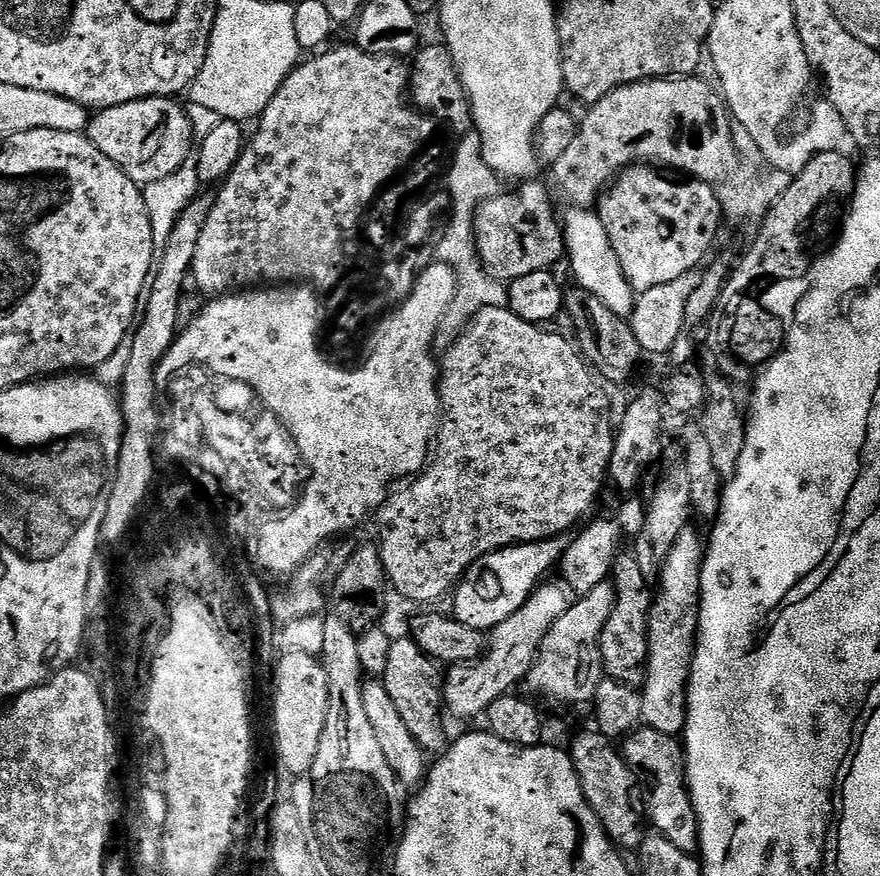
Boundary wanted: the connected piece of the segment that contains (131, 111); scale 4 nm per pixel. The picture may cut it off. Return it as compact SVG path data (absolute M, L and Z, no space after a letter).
M151 96L122 106L99 109L89 119L88 140L117 164L134 183L145 186L173 174L193 155L194 135L190 118L179 99Z

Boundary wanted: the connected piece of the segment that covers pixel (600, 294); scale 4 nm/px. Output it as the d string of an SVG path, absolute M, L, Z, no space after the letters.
M572 206L569 212L562 216L564 229L564 247L566 249L566 264L572 267L572 276L577 280L579 291L588 292L598 302L606 302L616 316L631 317L636 311L638 294L630 286L626 274L622 270L622 262L614 252L610 242L610 234L606 234L606 226L602 226L599 215L584 206Z

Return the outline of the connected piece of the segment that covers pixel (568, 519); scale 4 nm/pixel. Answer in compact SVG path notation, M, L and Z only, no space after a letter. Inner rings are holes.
M507 306L487 308L476 315L471 324L453 340L452 347L443 353L444 360L442 356L442 367L438 372L442 419L434 441L434 455L424 471L411 482L400 486L405 488L397 487L374 516L374 521L376 520L377 526L380 527L378 547L388 575L388 583L400 597L413 605L428 604L431 600L442 599L444 595L445 599L459 584L465 570L478 562L478 558L496 552L499 548L514 548L517 544L563 536L571 533L571 528L579 520L587 521L593 515L591 512L600 500L604 480L606 484L610 476L609 468L616 441L612 404L604 393L605 385L594 375L588 361L580 355L577 345L571 339L568 341L566 337L548 331L552 330L545 330L541 325L518 318Z

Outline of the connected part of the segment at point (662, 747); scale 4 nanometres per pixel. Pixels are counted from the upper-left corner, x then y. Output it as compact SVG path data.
M641 726L636 729L636 731L631 732L629 736L624 737L622 741L622 753L624 755L624 760L628 763L629 767L636 774L637 777L642 778L642 784L648 787L648 812L646 808L646 816L649 820L652 819L652 824L657 833L661 836L665 836L670 842L674 842L674 846L678 846L678 850L682 850L683 852L690 852L693 854L699 853L700 851L700 823L698 822L698 818L696 817L696 811L694 810L694 806L692 805L692 795L688 793L688 778L686 775L686 757L684 755L684 746L683 743L677 737L671 736L666 733L659 733L658 730L654 730L652 728L647 728L645 726Z

